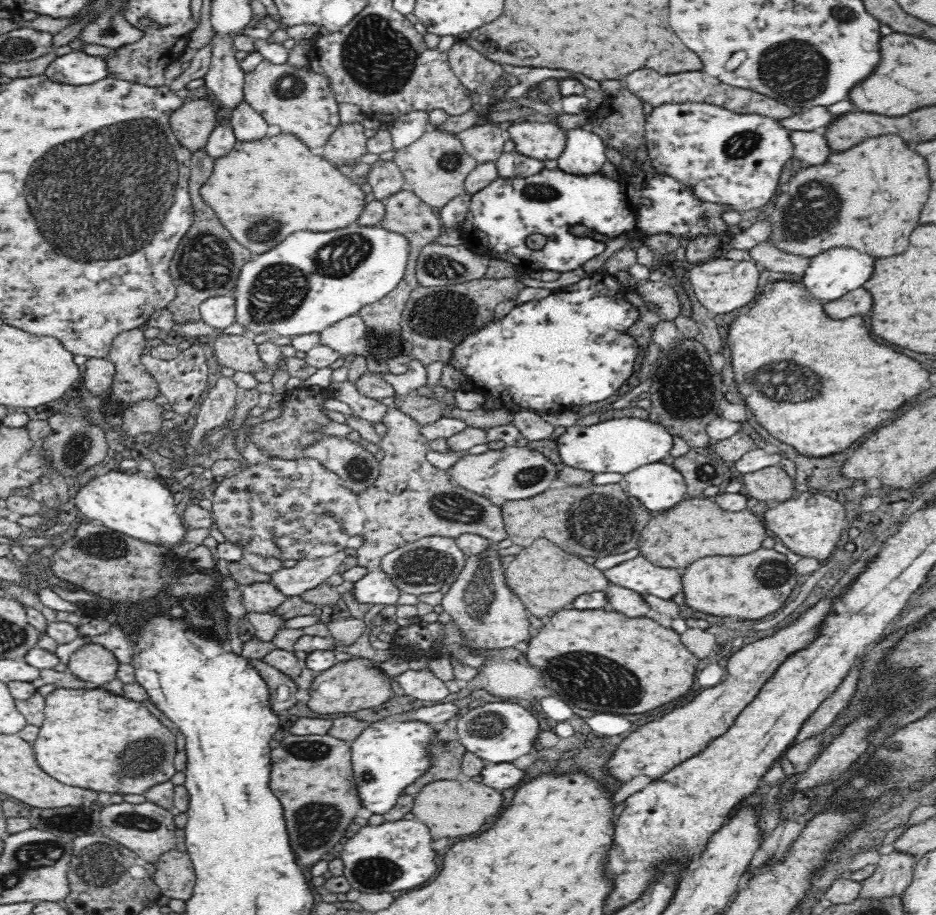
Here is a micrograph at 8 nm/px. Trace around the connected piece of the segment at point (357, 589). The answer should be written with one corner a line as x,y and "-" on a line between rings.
369,570
366,576
353,583
352,596
362,604
397,604
400,589
382,570

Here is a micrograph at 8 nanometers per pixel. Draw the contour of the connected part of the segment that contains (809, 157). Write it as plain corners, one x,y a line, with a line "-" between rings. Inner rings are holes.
791,132
790,140
792,141
794,157
808,164
820,164
826,162
830,156
828,144
824,136
818,132

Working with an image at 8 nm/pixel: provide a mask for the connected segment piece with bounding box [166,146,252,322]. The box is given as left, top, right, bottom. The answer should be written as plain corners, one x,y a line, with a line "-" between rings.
204,146
191,151
189,193
195,217
190,230
179,242
169,264
169,273
172,275
177,293
174,300
169,302
166,307
172,313
175,322
200,319
200,304
209,298
230,294
236,286
240,268
252,259
252,254
244,246
240,246
228,230
224,230
220,226
220,222
206,208
204,199
200,196
200,188
210,178
213,164
214,158
209,155
209,152
206,152

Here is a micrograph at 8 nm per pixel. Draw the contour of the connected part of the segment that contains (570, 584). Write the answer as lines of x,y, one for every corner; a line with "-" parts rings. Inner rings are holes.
546,538
536,539
504,566
506,587
522,601
524,608
536,618
552,616
554,612
570,606
581,594
605,591
610,585
602,570
582,561
581,557
568,554

